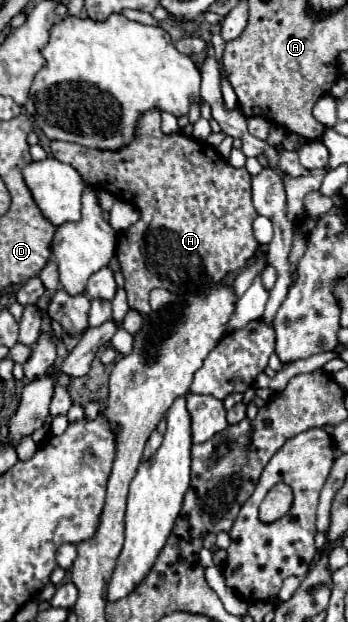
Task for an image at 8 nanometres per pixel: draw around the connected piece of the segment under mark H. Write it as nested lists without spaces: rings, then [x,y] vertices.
[[[146,110],[138,120],[134,140],[118,150],[86,148],[60,140],[52,140],[50,148],[54,158],[74,166],[88,186],[96,190],[104,188],[106,192],[112,192],[114,198],[130,202],[140,210],[140,220],[118,234],[116,258],[120,260],[120,270],[126,280],[124,290],[128,292],[128,304],[142,316],[148,316],[150,312],[148,296],[152,288],[166,288],[178,294],[182,292],[180,284],[192,274],[212,274],[212,282],[220,282],[228,272],[244,268],[258,252],[260,244],[252,234],[252,222],[258,212],[252,204],[252,176],[248,170],[232,168],[208,142],[200,142],[182,132],[164,134],[160,130],[160,110]]]

